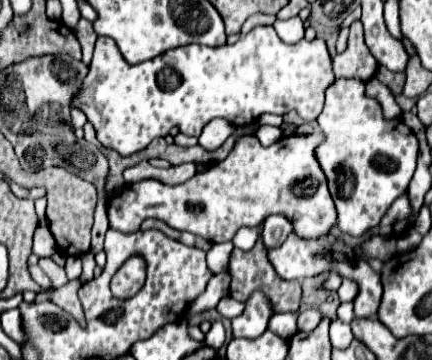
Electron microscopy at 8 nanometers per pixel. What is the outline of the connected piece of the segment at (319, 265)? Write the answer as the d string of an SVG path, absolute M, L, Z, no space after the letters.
M291 233L279 249L269 251L269 261L281 279L305 279L305 277L319 275L323 271L337 271L339 275L357 281L361 287L357 299L353 301L355 317L369 319L369 317L377 317L377 313L379 313L379 305L381 305L381 297L383 297L383 285L381 285L379 273L369 263L365 263L365 259L361 259L361 255L353 255L353 249L349 245L345 245L339 239L331 239L331 235L327 235L325 239L307 241L307 239L297 239L297 235Z

